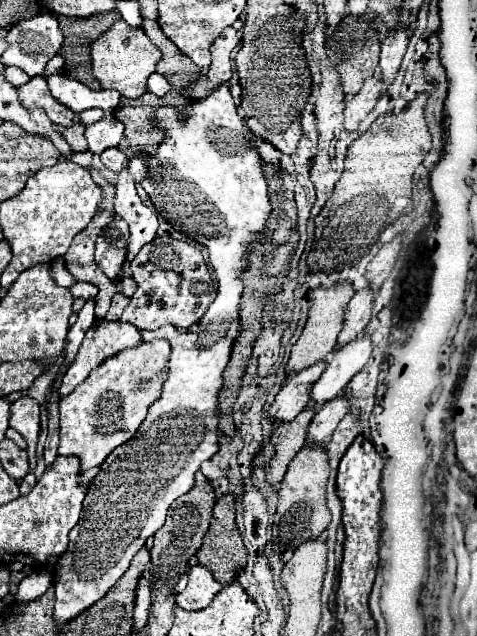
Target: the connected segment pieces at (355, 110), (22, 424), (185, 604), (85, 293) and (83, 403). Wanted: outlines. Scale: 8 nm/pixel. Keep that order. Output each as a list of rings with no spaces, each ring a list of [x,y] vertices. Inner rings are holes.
[[[374,74],[374,76],[370,76],[364,82],[362,90],[356,96],[352,96],[348,100],[348,104],[346,104],[346,110],[344,110],[344,118],[346,118],[344,120],[344,126],[346,126],[348,132],[352,132],[352,130],[358,128],[358,124],[374,108],[374,104],[380,98],[380,94],[382,94],[382,76]]]
[[[20,398],[12,402],[12,416],[10,416],[10,428],[20,432],[28,444],[28,462],[30,472],[36,470],[36,442],[40,434],[40,406],[32,398]]]
[[[192,566],[188,572],[188,586],[186,590],[182,590],[176,596],[176,602],[180,608],[184,610],[202,610],[206,606],[210,606],[210,602],[214,600],[214,596],[222,590],[222,584],[214,580],[212,572],[208,572],[208,568],[204,566]]]
[[[76,282],[76,284],[70,288],[70,292],[72,292],[72,296],[80,296],[80,298],[84,298],[84,300],[90,300],[90,298],[94,298],[94,296],[98,294],[98,286],[86,284],[86,282]]]
[[[152,340],[126,348],[94,368],[86,382],[60,400],[58,454],[78,456],[82,470],[88,470],[100,466],[114,448],[128,442],[146,418],[150,404],[160,396],[166,380],[166,360],[170,360],[170,342]]]

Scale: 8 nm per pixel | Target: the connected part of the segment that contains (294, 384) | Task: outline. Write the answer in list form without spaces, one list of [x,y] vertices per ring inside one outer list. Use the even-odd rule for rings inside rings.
[[[320,360],[288,378],[288,382],[278,392],[268,416],[274,420],[294,420],[310,402],[310,388],[316,384],[326,368],[326,362]]]

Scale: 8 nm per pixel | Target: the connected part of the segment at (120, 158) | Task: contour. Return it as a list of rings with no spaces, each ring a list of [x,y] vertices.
[[[108,148],[108,150],[104,150],[104,152],[100,154],[100,160],[102,160],[102,164],[104,164],[108,170],[112,170],[112,172],[120,172],[120,170],[124,170],[126,164],[128,164],[126,154],[120,152],[118,148]]]

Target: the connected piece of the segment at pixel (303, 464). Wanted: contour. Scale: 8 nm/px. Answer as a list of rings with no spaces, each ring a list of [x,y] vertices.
[[[304,446],[296,458],[290,462],[288,472],[284,476],[284,482],[278,490],[278,512],[272,526],[272,542],[274,546],[286,556],[290,550],[296,550],[302,542],[318,538],[330,524],[332,516],[326,506],[326,482],[330,476],[330,464],[328,464],[328,452],[326,446],[322,448],[310,448]]]

